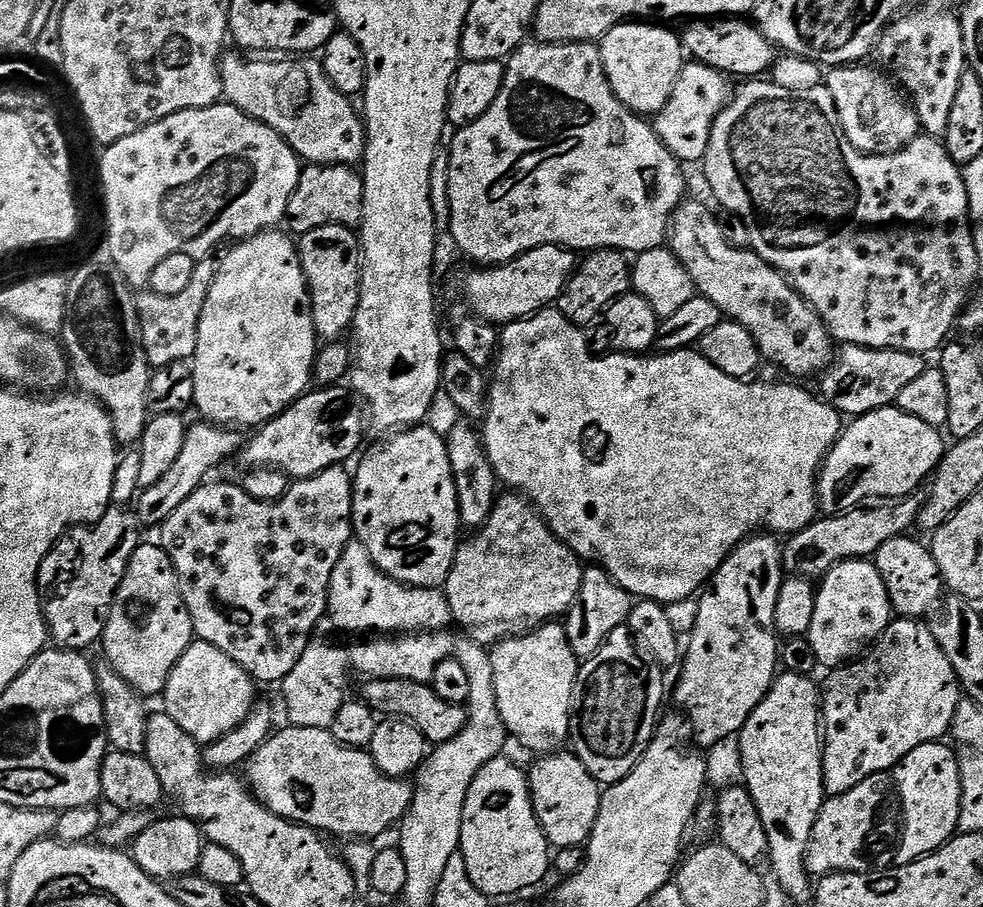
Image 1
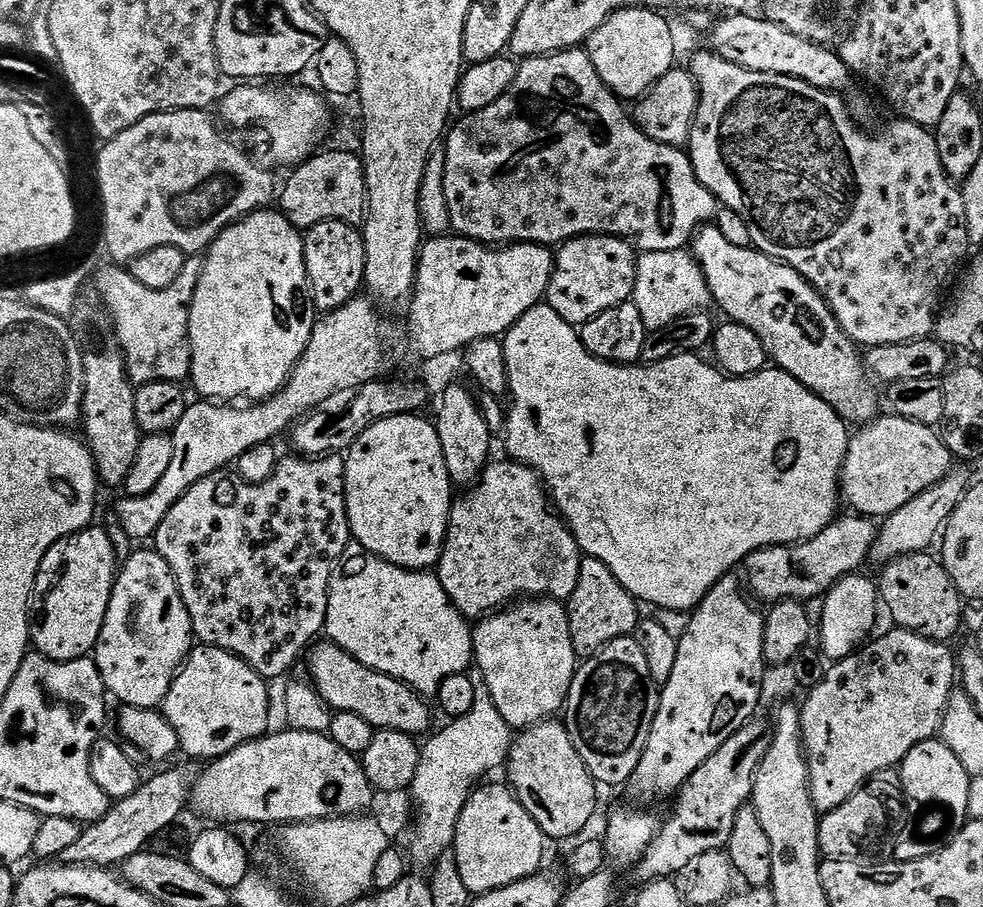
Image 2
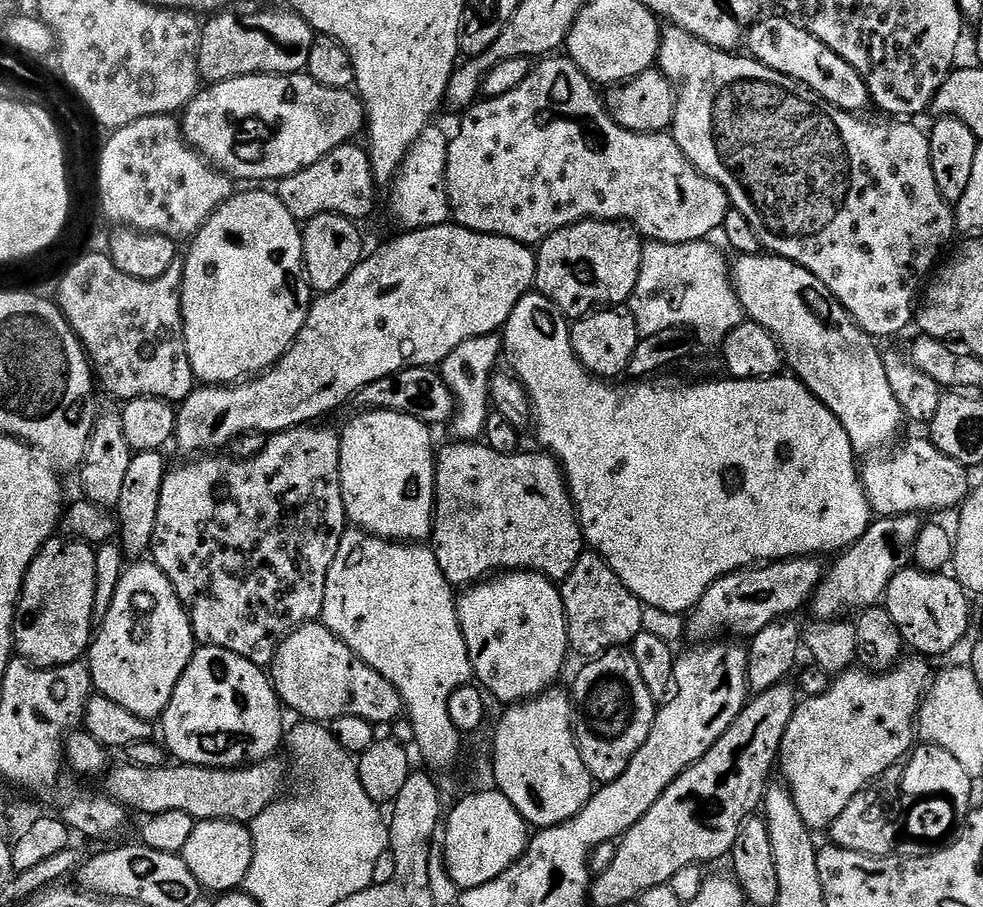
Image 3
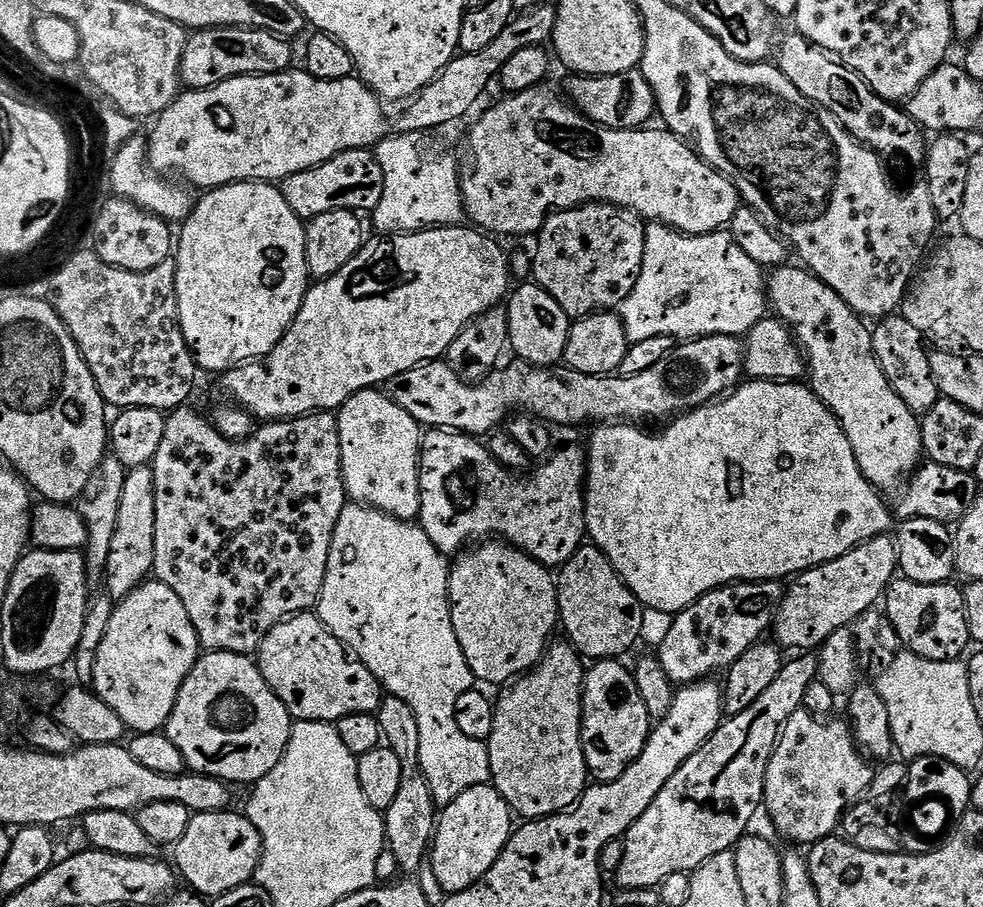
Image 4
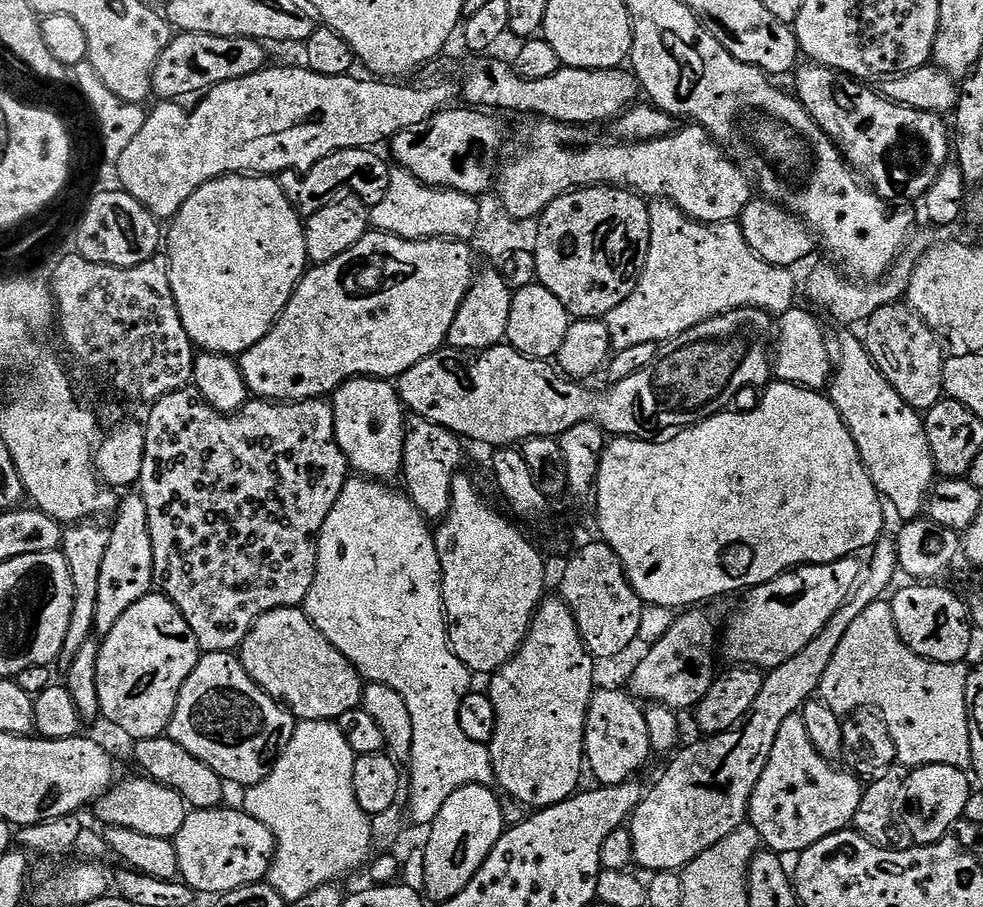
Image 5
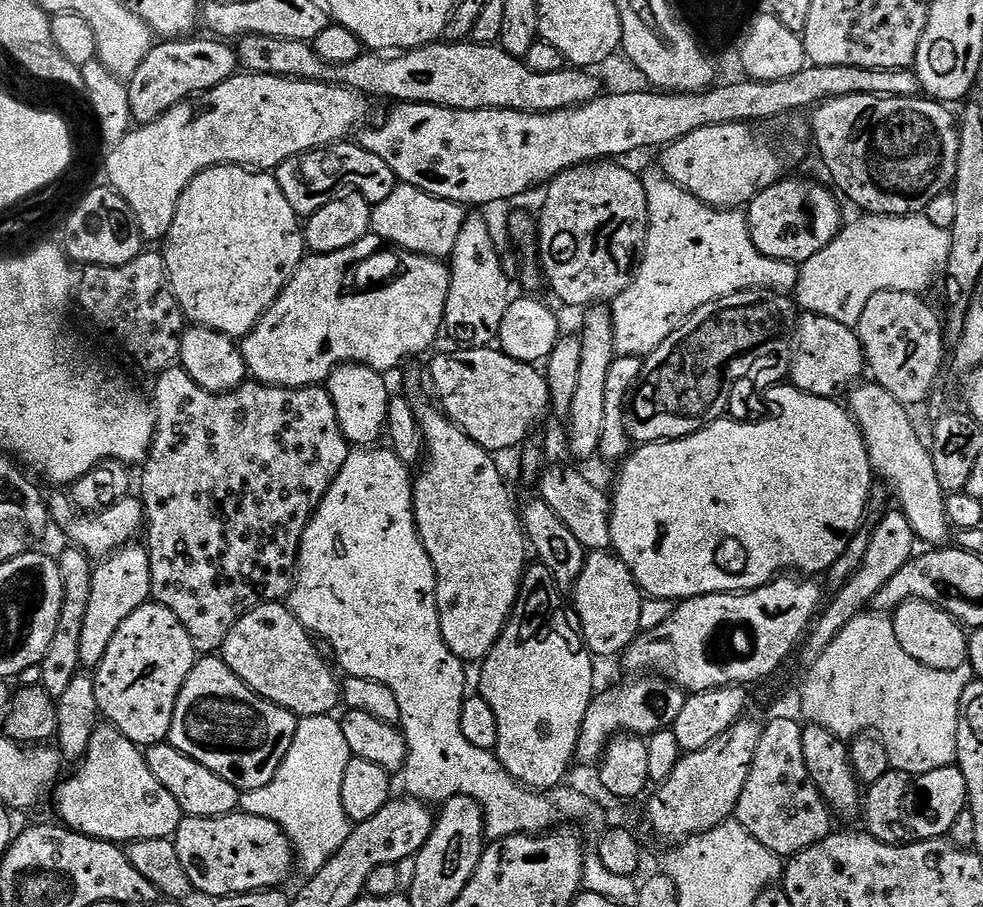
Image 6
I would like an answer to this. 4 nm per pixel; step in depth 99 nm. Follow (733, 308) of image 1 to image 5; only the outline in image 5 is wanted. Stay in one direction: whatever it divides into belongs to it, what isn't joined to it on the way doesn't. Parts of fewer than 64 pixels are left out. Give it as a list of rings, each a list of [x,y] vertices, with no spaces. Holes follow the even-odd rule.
[[[848,336],[841,342],[838,367],[830,381],[830,399],[832,405],[840,411],[844,425],[850,430],[856,448],[860,451],[860,460],[864,463],[877,492],[890,505],[891,511],[893,508],[901,516],[901,521],[917,519],[925,511],[926,497],[938,476],[930,442],[926,438],[924,421],[921,413],[906,403],[898,394],[898,390],[894,390],[894,386],[880,373],[863,339],[855,340],[854,337]]]

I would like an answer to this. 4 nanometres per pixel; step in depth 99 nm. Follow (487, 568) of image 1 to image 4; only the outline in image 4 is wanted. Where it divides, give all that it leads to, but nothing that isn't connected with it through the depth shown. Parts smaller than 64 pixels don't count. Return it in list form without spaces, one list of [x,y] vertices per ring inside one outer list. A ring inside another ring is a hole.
[[[428,430],[423,433],[420,441],[420,514],[418,523],[420,529],[426,534],[426,538],[430,538],[430,542],[434,542],[434,546],[446,558],[455,557],[457,554],[463,553],[464,548],[468,544],[468,540],[476,540],[475,542],[484,542],[489,538],[499,538],[501,541],[507,542],[513,548],[518,548],[525,552],[527,556],[533,556],[537,562],[544,565],[549,570],[559,569],[561,566],[578,551],[585,543],[586,529],[584,526],[584,490],[586,487],[586,452],[583,447],[580,448],[576,444],[568,444],[565,448],[560,448],[551,453],[541,463],[541,468],[533,474],[529,480],[515,480],[513,473],[509,469],[503,468],[499,462],[492,457],[487,447],[477,437],[469,436],[463,432],[454,432],[451,430]]]

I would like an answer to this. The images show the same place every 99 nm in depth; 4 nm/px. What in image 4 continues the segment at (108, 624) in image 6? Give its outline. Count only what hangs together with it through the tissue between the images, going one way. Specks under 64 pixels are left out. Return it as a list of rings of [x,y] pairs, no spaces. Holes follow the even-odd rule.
[[[151,467],[130,468],[126,482],[122,482],[122,503],[118,510],[118,526],[114,530],[114,542],[110,542],[110,558],[104,571],[103,587],[113,601],[119,602],[145,583],[154,572],[154,474]]]

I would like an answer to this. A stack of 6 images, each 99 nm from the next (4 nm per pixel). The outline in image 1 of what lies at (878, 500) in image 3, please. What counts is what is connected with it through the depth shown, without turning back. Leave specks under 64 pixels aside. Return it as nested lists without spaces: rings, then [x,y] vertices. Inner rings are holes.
[[[895,406],[855,417],[849,424],[852,425],[841,431],[818,473],[818,504],[828,514],[849,512],[871,501],[868,500],[871,496],[903,498],[913,495],[916,487],[940,467],[946,451],[941,429],[926,426],[922,418],[914,418]]]

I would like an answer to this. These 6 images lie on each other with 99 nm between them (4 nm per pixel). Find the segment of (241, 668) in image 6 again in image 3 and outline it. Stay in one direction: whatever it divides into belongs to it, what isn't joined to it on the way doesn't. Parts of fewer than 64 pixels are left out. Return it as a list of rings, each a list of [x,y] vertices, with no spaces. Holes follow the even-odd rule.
[[[322,622],[303,624],[301,628],[295,628],[295,630],[288,634],[288,637],[278,646],[276,656],[272,660],[270,665],[270,679],[273,688],[276,689],[276,695],[280,698],[281,705],[283,705],[289,713],[291,713],[290,711],[297,712],[297,714],[300,715],[297,717],[303,718],[308,722],[331,722],[343,716],[353,716],[354,718],[366,718],[371,724],[377,726],[383,726],[383,724],[388,726],[401,719],[402,713],[405,711],[404,703],[396,687],[390,682],[386,682],[386,678],[379,676],[370,666],[366,666],[366,662],[362,662],[362,658],[358,658],[354,654],[354,650],[350,650],[350,646],[346,646],[346,642],[339,640]]]

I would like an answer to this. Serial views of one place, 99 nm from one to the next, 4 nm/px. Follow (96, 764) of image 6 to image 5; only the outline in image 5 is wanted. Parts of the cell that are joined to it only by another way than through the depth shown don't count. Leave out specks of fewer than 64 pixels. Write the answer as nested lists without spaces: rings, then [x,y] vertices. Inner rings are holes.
[[[137,777],[124,781],[120,786],[115,785],[97,800],[99,818],[107,827],[135,830],[152,838],[175,839],[188,813],[184,799],[155,780]]]

